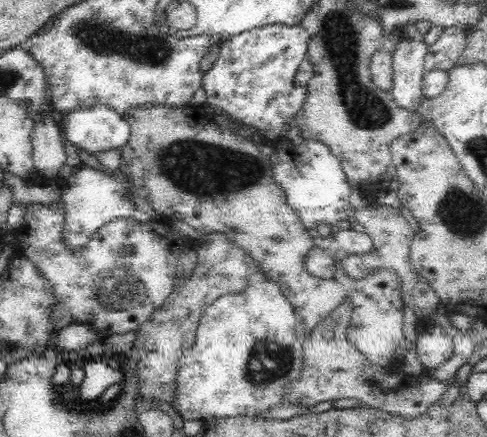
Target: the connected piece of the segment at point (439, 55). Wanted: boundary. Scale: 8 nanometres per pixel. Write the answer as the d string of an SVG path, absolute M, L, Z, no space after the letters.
M456 27L442 29L438 38L427 45L427 54L424 56L424 72L430 70L450 70L459 65L459 58L464 52L467 41L467 31Z

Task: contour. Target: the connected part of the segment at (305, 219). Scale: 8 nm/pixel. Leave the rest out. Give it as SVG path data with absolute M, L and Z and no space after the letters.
M287 138L274 146L274 156L269 158L274 164L274 181L288 197L288 205L300 217L301 223L312 233L319 224L330 224L336 229L336 222L350 219L356 210L350 205L352 187L336 159L334 153L323 141L310 140L302 146L292 146Z

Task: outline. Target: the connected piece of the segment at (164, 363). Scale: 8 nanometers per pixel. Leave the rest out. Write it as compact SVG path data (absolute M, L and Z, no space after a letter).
M220 232L201 235L196 242L197 246L194 248L197 256L196 268L188 277L176 280L172 294L164 301L160 310L156 310L149 321L143 322L137 328L135 345L139 354L138 384L143 399L174 403L180 354L194 346L198 321L208 306L214 304L221 296L241 293L249 283L249 277L255 273L263 273L264 276L270 277L257 266L248 253L236 247Z

